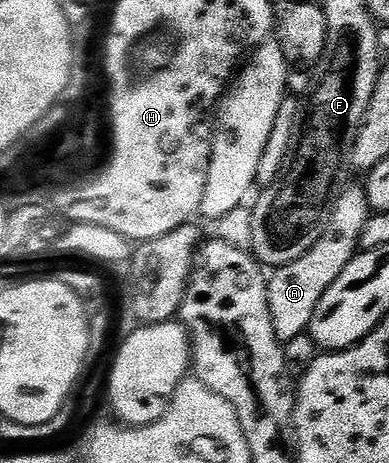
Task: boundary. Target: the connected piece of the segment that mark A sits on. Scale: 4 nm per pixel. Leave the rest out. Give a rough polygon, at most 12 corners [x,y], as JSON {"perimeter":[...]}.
{"perimeter":[[366,190],[343,191],[331,224],[267,281],[279,340],[304,334],[325,289],[359,254]]}

